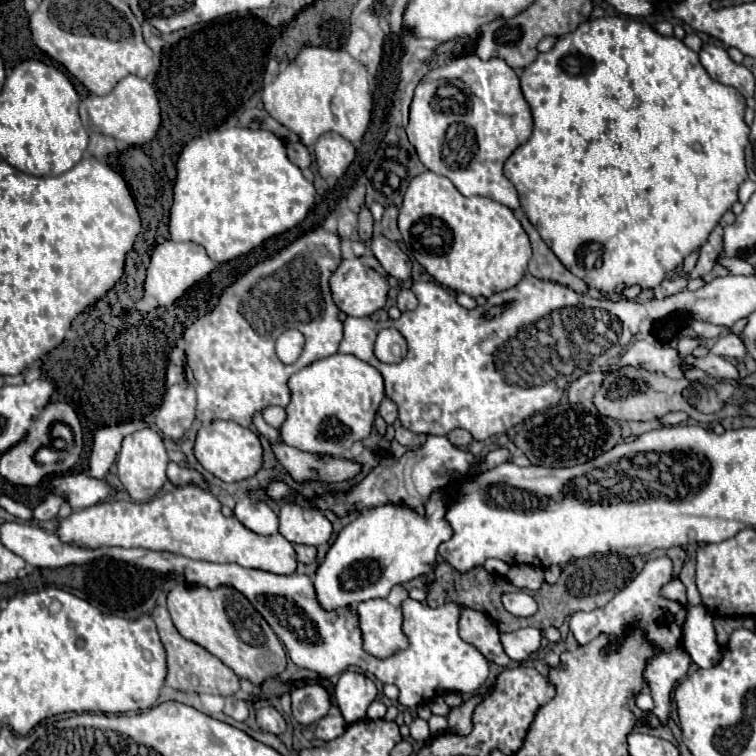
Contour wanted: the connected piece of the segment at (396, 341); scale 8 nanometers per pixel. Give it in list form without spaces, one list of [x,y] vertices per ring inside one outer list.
[[[383,329],[375,341],[375,355],[385,363],[397,363],[405,357],[405,339],[397,329]]]

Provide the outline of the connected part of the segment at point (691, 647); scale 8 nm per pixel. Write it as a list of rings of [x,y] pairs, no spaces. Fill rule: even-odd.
[[[705,605],[687,607],[687,619],[683,629],[683,647],[701,669],[717,665],[723,657],[723,651],[715,639],[713,615]]]

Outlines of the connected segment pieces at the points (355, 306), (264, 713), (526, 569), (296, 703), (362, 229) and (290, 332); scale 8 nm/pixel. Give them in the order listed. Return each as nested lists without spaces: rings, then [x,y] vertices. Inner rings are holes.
[[[363,255],[363,257],[353,257],[345,259],[339,263],[335,273],[329,277],[329,287],[333,295],[333,303],[339,307],[339,311],[347,313],[349,317],[367,317],[375,313],[377,309],[385,307],[387,303],[387,291],[389,283],[385,275],[379,273],[379,263],[375,261],[373,255]]]
[[[263,707],[257,711],[257,725],[263,731],[269,731],[273,735],[281,735],[285,731],[285,719],[275,707]]]
[[[513,565],[509,573],[505,575],[515,587],[519,589],[531,589],[537,591],[543,585],[543,569],[533,565]]]
[[[305,685],[291,691],[291,713],[297,723],[311,725],[327,715],[331,707],[329,693],[321,685]]]
[[[361,207],[361,211],[359,211],[359,215],[357,215],[357,231],[359,231],[359,237],[361,237],[361,241],[371,241],[371,237],[373,237],[373,217],[371,217],[371,211],[369,211],[369,207]]]
[[[287,329],[277,341],[275,341],[275,351],[277,357],[283,363],[293,363],[297,359],[297,353],[303,349],[303,335],[297,329]]]

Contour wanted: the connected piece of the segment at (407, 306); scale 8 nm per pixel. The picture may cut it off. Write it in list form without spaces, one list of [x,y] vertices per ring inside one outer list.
[[[401,289],[397,295],[397,307],[399,311],[413,311],[417,307],[417,297],[411,289]]]

